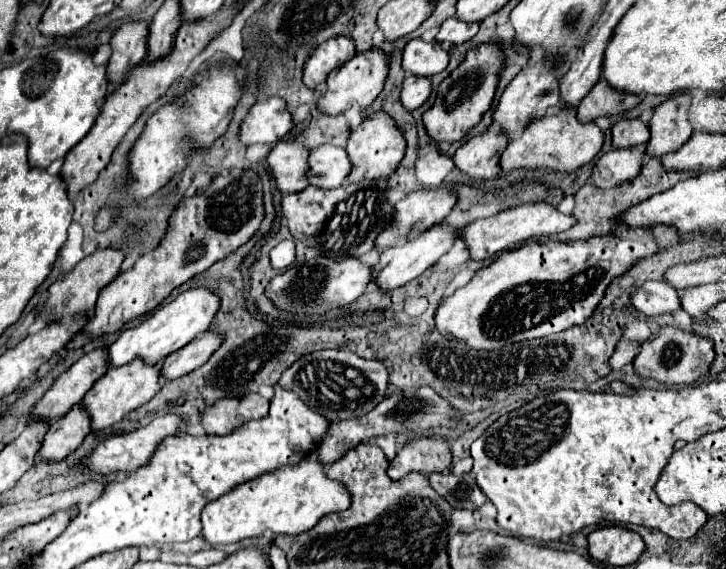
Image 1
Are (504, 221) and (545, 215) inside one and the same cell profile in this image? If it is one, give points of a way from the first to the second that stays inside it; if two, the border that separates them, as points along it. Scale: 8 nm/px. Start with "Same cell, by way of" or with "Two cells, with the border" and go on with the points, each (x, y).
Same cell, by way of (528, 215)

